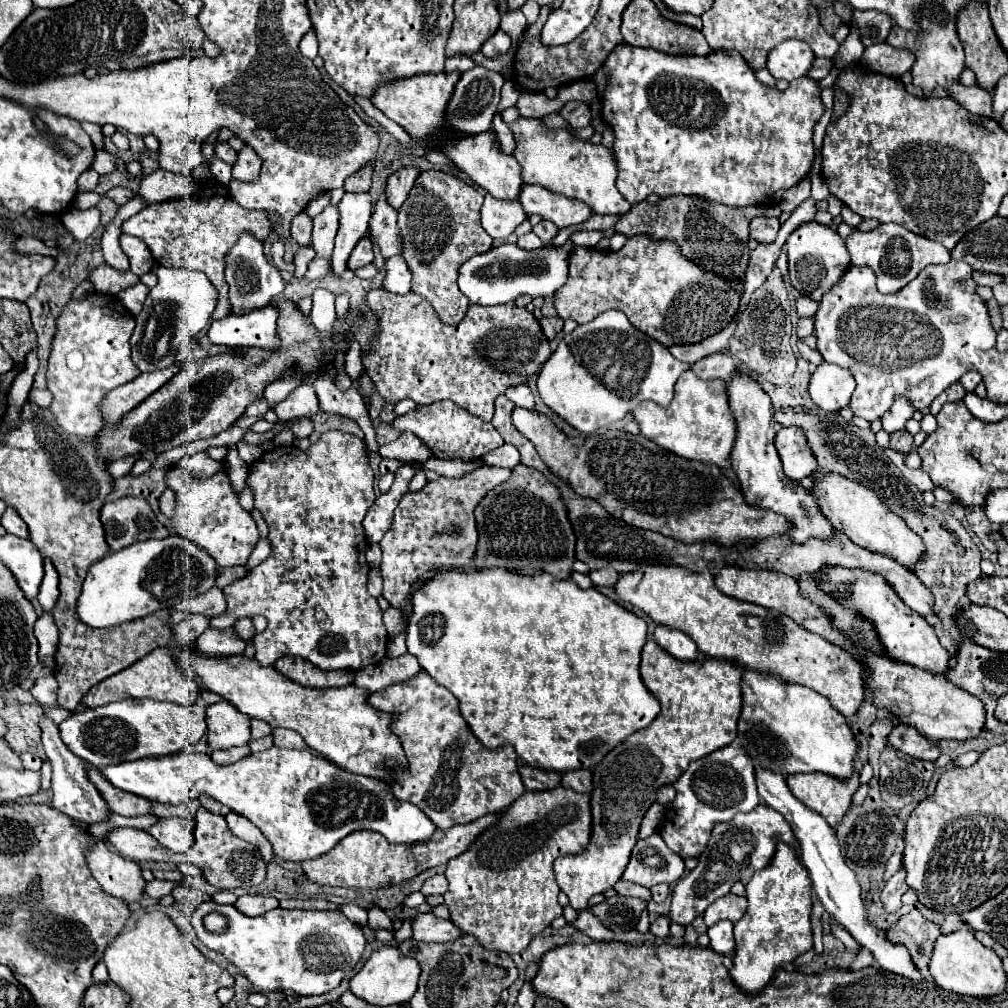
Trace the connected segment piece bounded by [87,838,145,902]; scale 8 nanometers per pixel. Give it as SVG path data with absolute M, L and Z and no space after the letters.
M101 838L95 840L97 840L95 848L87 854L93 878L105 888L105 892L125 898L125 902L139 900L145 888L145 880L141 878L141 868L135 862L109 852Z

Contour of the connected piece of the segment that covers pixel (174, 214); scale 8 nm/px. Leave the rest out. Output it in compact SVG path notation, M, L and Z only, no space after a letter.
M203 182L201 186L203 188L199 188L195 194L187 198L151 204L143 208L139 214L123 222L121 232L141 238L151 250L153 258L167 268L169 266L189 268L207 274L207 278L213 282L213 286L217 286L219 292L219 304L217 310L213 312L213 320L219 320L229 316L231 312L228 300L229 287L223 270L227 250L237 240L239 232L249 230L257 238L265 240L267 234L271 232L271 226L267 220L267 212L259 210L253 212L237 206L237 202L233 202L233 198L219 184L213 186L213 182Z

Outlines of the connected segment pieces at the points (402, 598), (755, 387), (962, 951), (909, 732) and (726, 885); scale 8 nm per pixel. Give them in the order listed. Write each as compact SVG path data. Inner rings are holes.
M481 466L463 478L445 478L439 476L433 482L427 482L419 492L407 492L399 506L395 508L393 524L389 532L379 542L383 550L381 560L381 576L383 576L383 598L397 610L403 612L405 630L393 638L389 638L387 654L401 656L407 652L405 634L407 624L413 616L411 604L411 586L425 572L441 572L441 570L461 570L473 562L475 546L477 546L477 522L475 508L483 500L483 496L505 482L511 476L507 468L489 468Z
M735 372L731 382L727 384L727 396L737 424L737 438L731 450L731 460L733 460L731 468L741 482L741 490L747 502L751 506L761 506L777 514L785 514L785 518L789 518L795 524L795 528L787 534L793 542L807 542L809 538L831 538L833 528L829 526L827 518L821 514L811 492L793 484L793 480L789 480L781 470L781 460L773 444L777 426L771 424L773 410L771 410L769 394L765 394L761 384L751 376Z
M957 930L947 936L941 934L941 938L935 942L935 952L929 962L929 974L943 990L961 996L997 996L1005 992L1007 984L1007 972L1003 970L1001 958L993 948L983 946L967 930Z
M909 724L895 726L893 732L889 734L887 742L895 750L899 750L911 758L917 758L917 760L935 762L941 754L933 742L929 742L925 736L921 736L917 730L913 730L913 726L909 726Z
M759 804L757 810L749 814L737 814L731 822L717 824L713 828L705 854L699 858L697 868L691 870L689 876L681 878L681 882L677 882L673 890L669 920L681 926L691 924L711 902L725 896L737 880L747 882L757 870L769 866L779 842L785 842L787 846L799 850L789 822L785 822L785 818L777 814L773 808L763 804Z

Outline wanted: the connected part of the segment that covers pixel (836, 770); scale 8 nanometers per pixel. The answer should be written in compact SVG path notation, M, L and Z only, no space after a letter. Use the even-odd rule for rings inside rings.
M743 668L743 712L737 740L755 766L783 776L823 772L837 780L851 778L859 748L847 718L825 696L749 668Z

